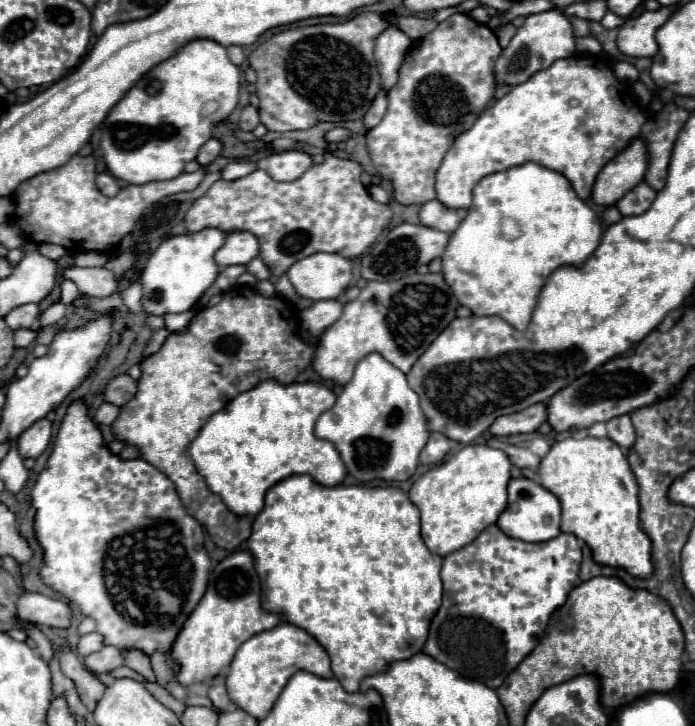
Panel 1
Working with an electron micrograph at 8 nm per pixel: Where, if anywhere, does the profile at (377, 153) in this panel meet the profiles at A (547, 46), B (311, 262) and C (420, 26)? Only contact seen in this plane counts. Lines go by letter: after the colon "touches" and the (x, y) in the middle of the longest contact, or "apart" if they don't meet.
A: touches (492, 69)
B: apart
C: touches (429, 32)

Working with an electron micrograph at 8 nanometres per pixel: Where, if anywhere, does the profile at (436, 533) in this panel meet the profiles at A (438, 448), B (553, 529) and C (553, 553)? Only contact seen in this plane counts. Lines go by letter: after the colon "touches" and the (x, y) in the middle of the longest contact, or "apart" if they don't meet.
A: touches (443, 460)
B: touches (507, 501)
C: touches (469, 542)

